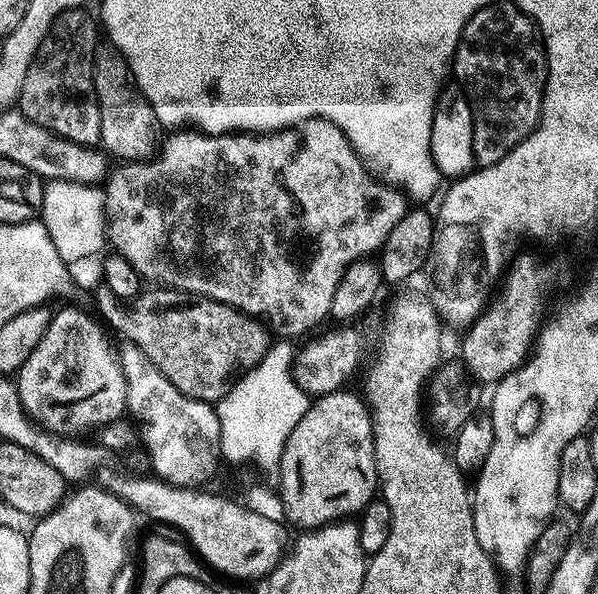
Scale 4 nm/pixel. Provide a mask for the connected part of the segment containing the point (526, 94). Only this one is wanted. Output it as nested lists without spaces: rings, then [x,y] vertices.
[[[466,22],[466,26],[460,35],[460,41],[456,47],[456,54],[454,57],[454,68],[460,72],[472,72],[468,76],[468,84],[466,83],[466,93],[469,106],[472,108],[473,114],[473,148],[474,160],[479,167],[496,166],[497,162],[503,158],[510,150],[514,150],[514,146],[518,146],[535,130],[536,124],[540,120],[540,107],[542,106],[542,98],[544,97],[544,87],[548,81],[548,57],[544,55],[544,46],[541,42],[534,42],[534,33],[538,31],[537,28],[530,28],[528,23],[528,34],[526,36],[516,36],[516,34],[498,34],[494,32],[476,32],[474,28],[480,26],[470,26],[470,22]]]

